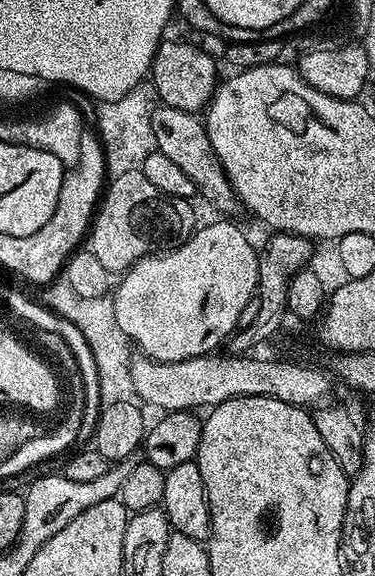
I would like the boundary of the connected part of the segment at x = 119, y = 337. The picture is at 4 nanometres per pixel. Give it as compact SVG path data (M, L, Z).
M65 278L51 281L43 290L46 291L40 296L41 303L48 306L53 313L72 322L84 334L96 362L102 405L131 401L135 395L131 376L134 359L132 353L130 354L132 344L116 322L113 295L109 293L102 297L79 296Z

